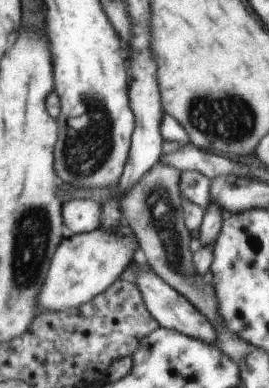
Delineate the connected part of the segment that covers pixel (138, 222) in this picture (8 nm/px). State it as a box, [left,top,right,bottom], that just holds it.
[121,162,253,367]

